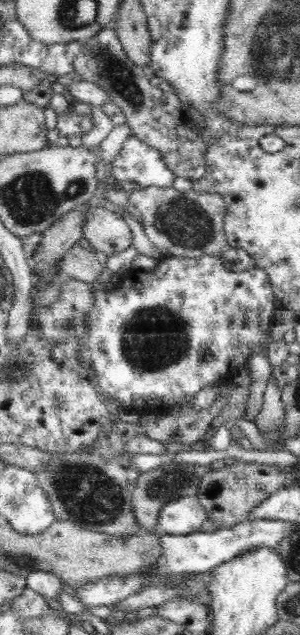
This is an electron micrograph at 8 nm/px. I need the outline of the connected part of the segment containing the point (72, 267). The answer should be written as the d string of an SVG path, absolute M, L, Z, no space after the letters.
M76 245L69 249L61 262L60 270L70 278L94 282L102 275L104 267L91 249Z

